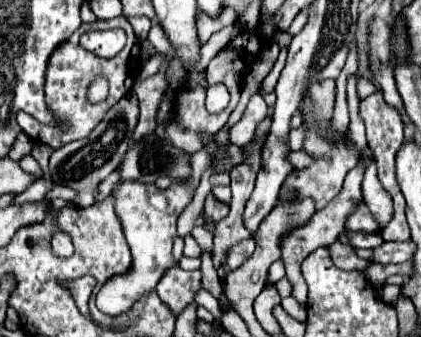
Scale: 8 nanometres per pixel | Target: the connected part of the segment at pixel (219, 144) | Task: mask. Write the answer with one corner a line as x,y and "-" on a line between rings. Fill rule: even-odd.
225,125
219,133
213,135
211,143
207,143
201,151
191,155
191,175
187,179
177,179
169,185
169,189
161,191
155,185
139,183
139,181
125,181
119,183
113,189
115,195
115,209
119,213
119,221
125,231
125,239
131,247
133,263
127,273
115,275
109,279
101,291
97,293
97,309
109,317
117,317
121,313
127,313
145,293
151,293
167,269
175,267
173,259
173,239
177,237
175,221
181,215
181,211
191,203
195,189
199,187
201,175
209,167
209,161
213,161
217,167
223,167
227,163
227,147
229,147
229,125

